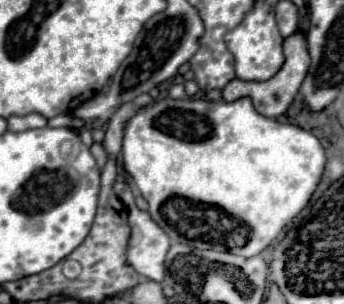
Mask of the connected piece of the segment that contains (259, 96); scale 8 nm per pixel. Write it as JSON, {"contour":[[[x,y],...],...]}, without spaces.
{"contour":[[[294,33],[284,41],[284,65],[278,69],[278,73],[274,77],[270,77],[268,81],[242,81],[242,79],[234,79],[230,81],[222,95],[224,101],[236,101],[240,97],[250,97],[256,105],[256,111],[266,115],[266,117],[280,117],[288,111],[288,107],[292,105],[306,73],[308,73],[308,65],[310,65],[310,57],[306,51],[306,37],[302,33]]]}

